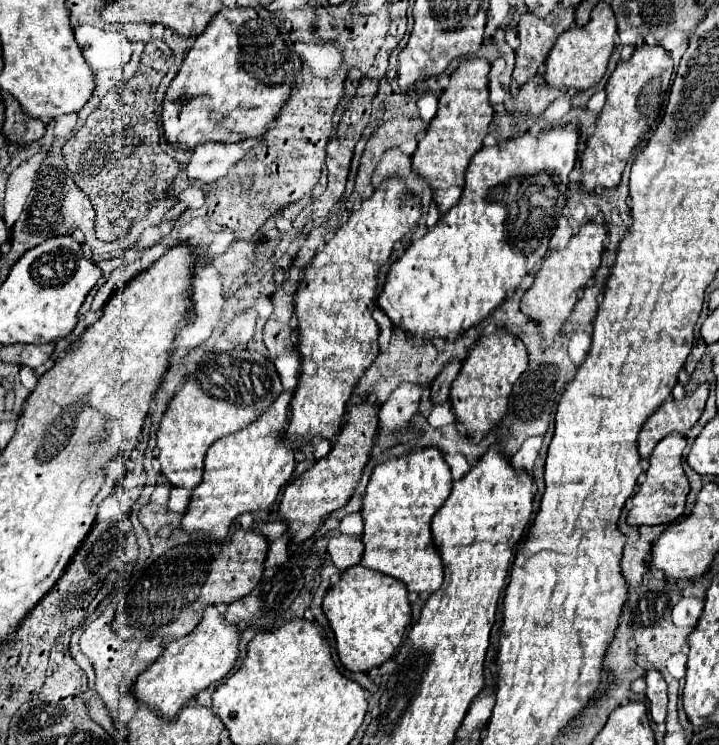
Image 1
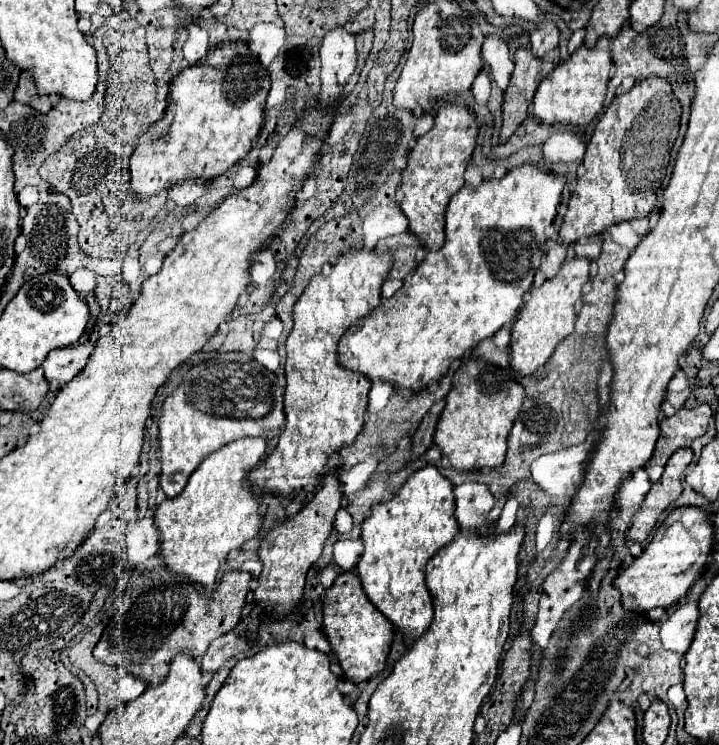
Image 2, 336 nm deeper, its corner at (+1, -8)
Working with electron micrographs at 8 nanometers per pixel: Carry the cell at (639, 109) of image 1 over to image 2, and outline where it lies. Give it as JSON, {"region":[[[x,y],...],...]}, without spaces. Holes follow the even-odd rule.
{"region":[[[658,77],[638,81],[628,93],[612,101],[586,147],[582,161],[586,173],[576,181],[560,227],[564,245],[572,245],[582,237],[600,235],[622,221],[642,219],[656,209],[670,151],[678,137],[680,115],[682,107],[668,81]]]}

